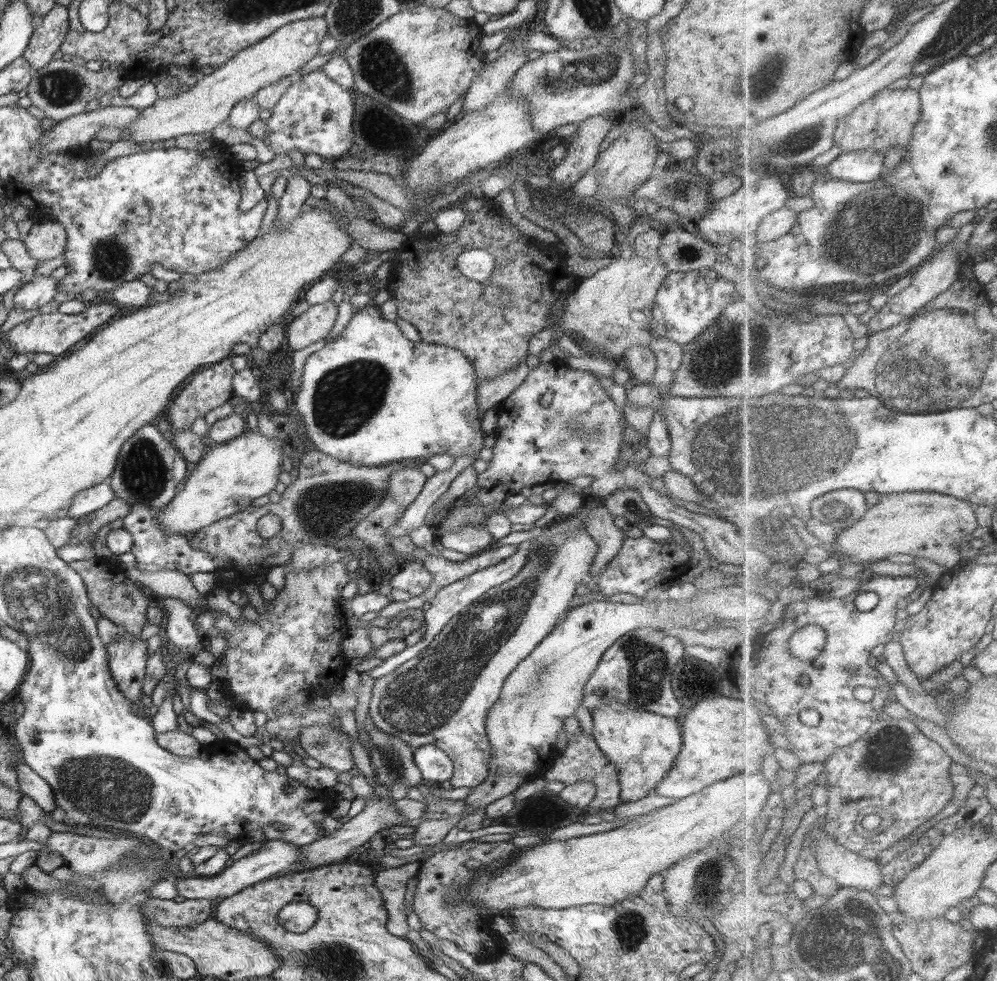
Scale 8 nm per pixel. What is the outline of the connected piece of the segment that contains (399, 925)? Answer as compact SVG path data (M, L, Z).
M418 860L394 868L388 866L374 875L374 886L378 886L378 890L382 892L384 906L388 910L386 928L390 934L400 938L406 938L406 933L411 929L406 922L406 885L410 878L416 876L421 863L422 861Z

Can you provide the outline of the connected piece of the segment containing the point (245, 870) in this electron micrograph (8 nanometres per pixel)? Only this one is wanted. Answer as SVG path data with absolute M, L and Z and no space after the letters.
M266 840L260 849L238 860L229 861L226 868L220 874L212 876L212 878L197 876L194 878L172 878L172 880L178 895L184 896L186 899L218 900L222 896L227 899L238 892L242 892L242 889L250 885L293 871L302 862L302 853L298 848L298 845L286 843L284 840Z

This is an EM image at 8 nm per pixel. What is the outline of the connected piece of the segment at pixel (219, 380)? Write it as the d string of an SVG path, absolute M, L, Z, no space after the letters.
M224 358L222 362L216 362L210 368L192 374L185 383L184 390L176 396L174 403L168 408L168 420L171 425L169 436L183 430L195 429L200 426L204 415L220 405L224 405L233 395L232 379L236 369L232 366L231 358Z

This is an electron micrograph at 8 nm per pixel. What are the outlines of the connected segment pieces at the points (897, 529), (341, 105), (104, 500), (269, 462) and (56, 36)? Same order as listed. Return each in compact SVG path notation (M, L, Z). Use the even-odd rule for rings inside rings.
M919 491L884 494L868 515L838 538L838 550L844 562L854 556L854 562L867 565L884 561L897 554L931 559L946 570L952 570L964 560L964 554L954 546L956 540L976 532L978 504L940 492Z
M318 69L304 76L293 78L292 85L271 110L271 116L266 120L268 132L264 142L276 154L296 148L302 155L316 153L322 159L338 159L348 156L354 145L353 130L354 103L349 90L339 86L326 74Z
M108 482L91 486L78 492L72 499L67 516L72 519L80 519L84 515L90 515L100 508L106 507L115 498L113 489Z
M260 431L244 432L225 443L209 445L186 480L186 488L159 513L157 522L163 532L167 536L185 534L191 537L218 520L246 510L252 506L254 499L275 490L282 467L282 454L287 450L284 440L267 438Z
M56 4L43 18L39 19L24 58L35 71L41 70L52 61L54 53L61 50L69 30L69 11L66 6Z

